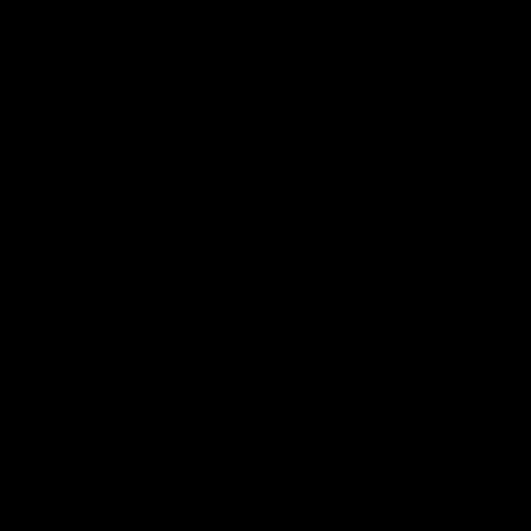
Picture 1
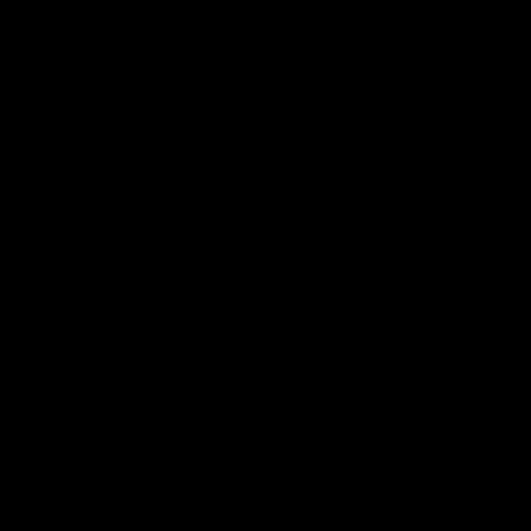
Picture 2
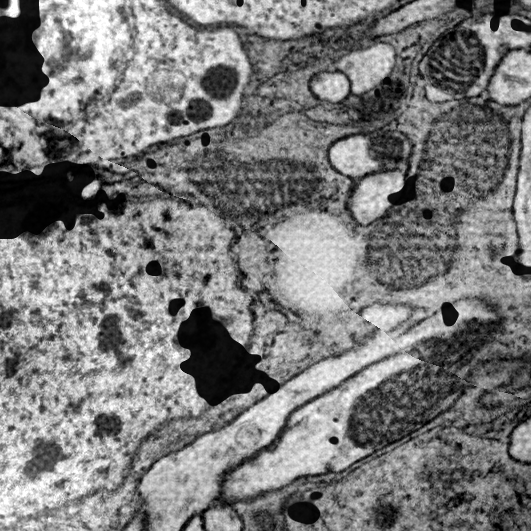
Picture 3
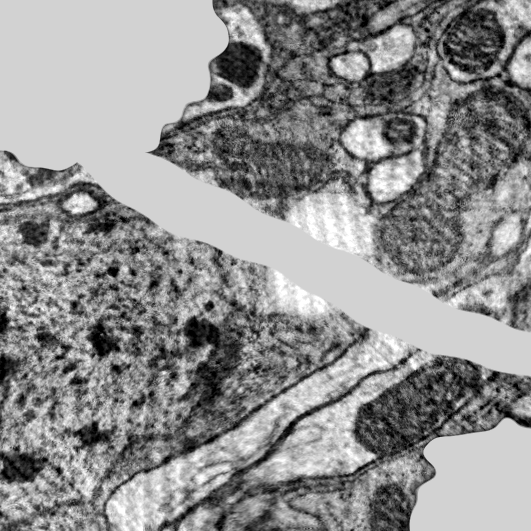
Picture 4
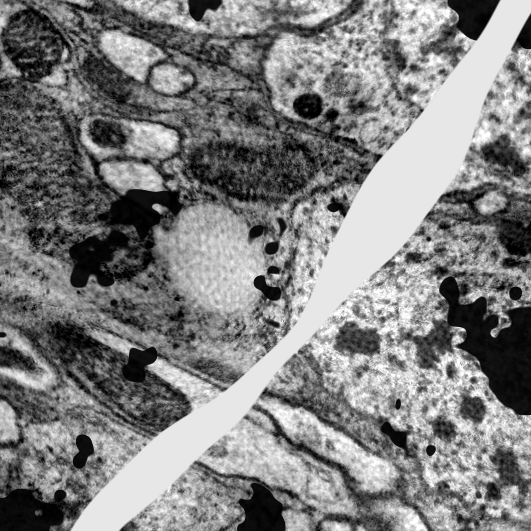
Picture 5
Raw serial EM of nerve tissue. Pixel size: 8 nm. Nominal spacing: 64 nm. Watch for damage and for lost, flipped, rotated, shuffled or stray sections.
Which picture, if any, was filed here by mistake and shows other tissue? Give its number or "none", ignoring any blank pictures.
none

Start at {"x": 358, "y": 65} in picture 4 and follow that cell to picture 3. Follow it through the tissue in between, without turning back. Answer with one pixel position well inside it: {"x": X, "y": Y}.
{"x": 333, "y": 89}

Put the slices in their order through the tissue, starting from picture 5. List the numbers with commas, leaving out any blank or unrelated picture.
5, 3, 4

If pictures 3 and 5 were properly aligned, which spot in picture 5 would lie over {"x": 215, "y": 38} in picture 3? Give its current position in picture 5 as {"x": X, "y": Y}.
{"x": 292, "y": 36}

